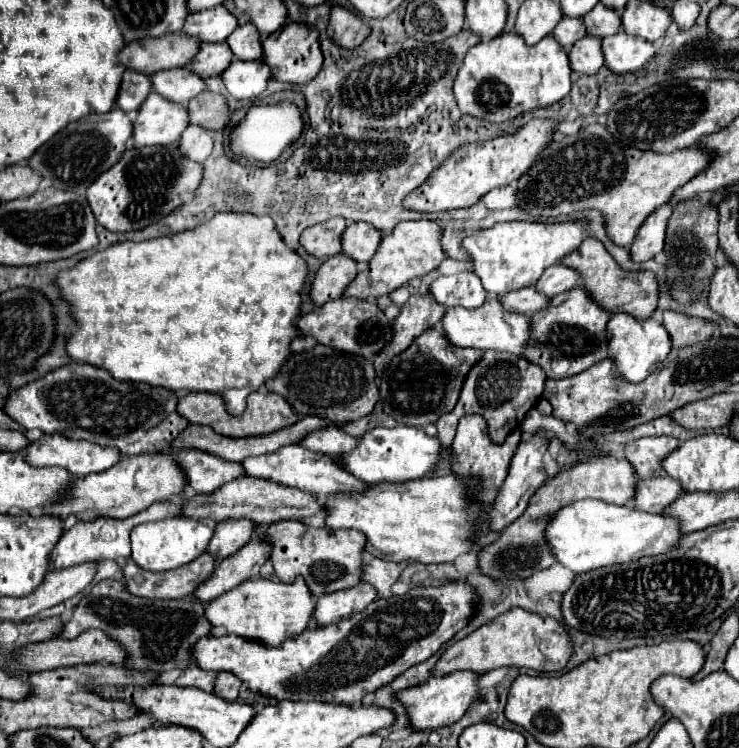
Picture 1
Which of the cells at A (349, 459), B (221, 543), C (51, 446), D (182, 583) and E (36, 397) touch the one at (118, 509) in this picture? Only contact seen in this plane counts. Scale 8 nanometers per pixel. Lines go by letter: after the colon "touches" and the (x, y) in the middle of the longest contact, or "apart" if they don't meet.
A: apart
B: apart
C: touches (98, 471)
D: apart
E: touches (146, 451)

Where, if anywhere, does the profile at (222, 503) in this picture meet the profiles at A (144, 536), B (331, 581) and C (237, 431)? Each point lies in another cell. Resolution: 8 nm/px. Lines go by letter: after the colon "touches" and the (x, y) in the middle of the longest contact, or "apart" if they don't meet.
A: touches (198, 519)
B: touches (281, 520)
C: apart

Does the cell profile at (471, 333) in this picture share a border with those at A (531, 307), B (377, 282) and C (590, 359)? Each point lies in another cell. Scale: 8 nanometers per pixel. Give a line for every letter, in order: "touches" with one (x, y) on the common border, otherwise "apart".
A: touches (511, 311)
B: apart
C: touches (531, 335)

